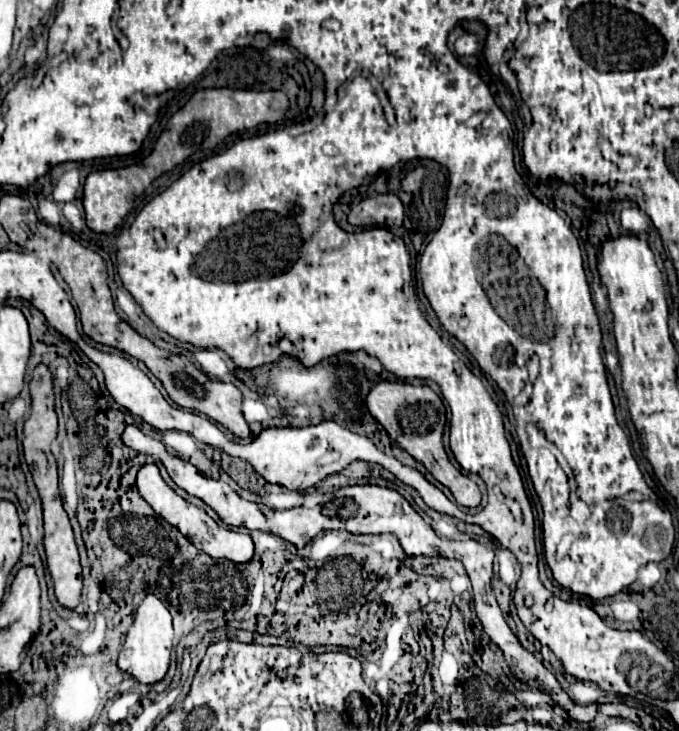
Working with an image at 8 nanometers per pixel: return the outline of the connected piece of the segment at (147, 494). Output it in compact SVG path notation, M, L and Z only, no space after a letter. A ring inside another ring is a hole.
M144 464L140 470L138 470L138 478L136 478L136 486L138 486L138 492L140 496L152 506L152 510L162 516L168 524L176 526L198 550L206 552L208 556L212 558L226 558L226 560L232 560L232 562L248 562L254 554L254 544L252 544L252 538L248 532L234 532L230 528L224 528L224 526L218 526L204 510L200 510L198 506L186 502L182 496L178 496L160 476L158 472L158 466L156 464Z

